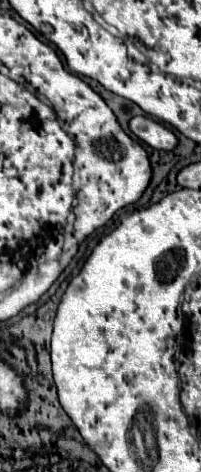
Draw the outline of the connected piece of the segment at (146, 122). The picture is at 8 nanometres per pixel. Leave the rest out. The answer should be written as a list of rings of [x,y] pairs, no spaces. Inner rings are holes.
[[[136,116],[130,120],[130,130],[154,150],[174,150],[178,146],[178,138],[172,130],[162,126],[160,122],[144,116]]]

